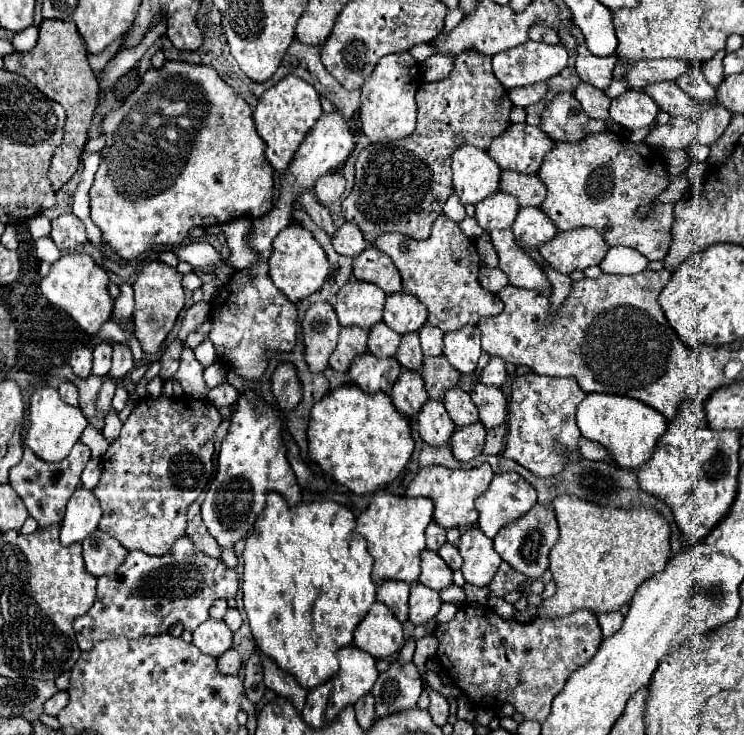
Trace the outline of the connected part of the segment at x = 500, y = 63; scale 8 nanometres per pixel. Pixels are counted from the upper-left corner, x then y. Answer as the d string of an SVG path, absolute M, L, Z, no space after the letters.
M527 41L509 51L493 55L493 73L503 87L513 89L549 81L565 69L567 51L563 45L545 45Z

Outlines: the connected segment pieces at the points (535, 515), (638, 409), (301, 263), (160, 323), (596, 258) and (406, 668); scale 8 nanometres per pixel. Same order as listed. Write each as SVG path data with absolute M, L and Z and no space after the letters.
M535 505L529 515L521 515L521 519L515 519L513 523L507 523L497 535L495 535L495 551L501 555L503 561L507 561L515 571L539 579L549 569L549 551L555 547L559 539L559 527L555 519L553 507L541 507Z
M589 393L577 407L577 427L585 439L595 439L603 447L611 451L617 465L625 469L633 469L643 465L655 451L657 439L667 429L667 419L655 411L653 407L619 395L605 395L605 393Z
M291 223L275 237L273 253L269 257L269 275L275 287L281 289L293 303L315 293L323 285L327 273L329 273L329 261L325 259L325 251L313 239L313 235L305 231L305 227L301 227L299 223Z
M151 261L147 267L143 267L137 281L133 283L133 291L135 291L135 311L133 311L135 337L139 339L145 353L157 353L159 351L167 333L175 325L179 311L185 307L185 293L181 287L181 279L183 279L183 275L175 267L169 267L163 261Z
M577 227L573 231L559 231L549 243L537 249L541 257L561 273L583 271L585 267L599 265L609 245L593 227Z
M391 661L389 669L379 675L371 695L375 697L377 717L411 709L423 691L423 679L413 661Z

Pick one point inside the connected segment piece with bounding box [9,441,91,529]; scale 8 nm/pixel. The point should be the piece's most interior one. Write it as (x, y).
(45, 488)

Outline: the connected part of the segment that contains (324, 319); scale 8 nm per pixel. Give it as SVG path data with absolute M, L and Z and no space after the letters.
M313 303L301 323L305 361L313 373L323 373L327 369L329 355L337 347L337 337L341 325L329 303Z

